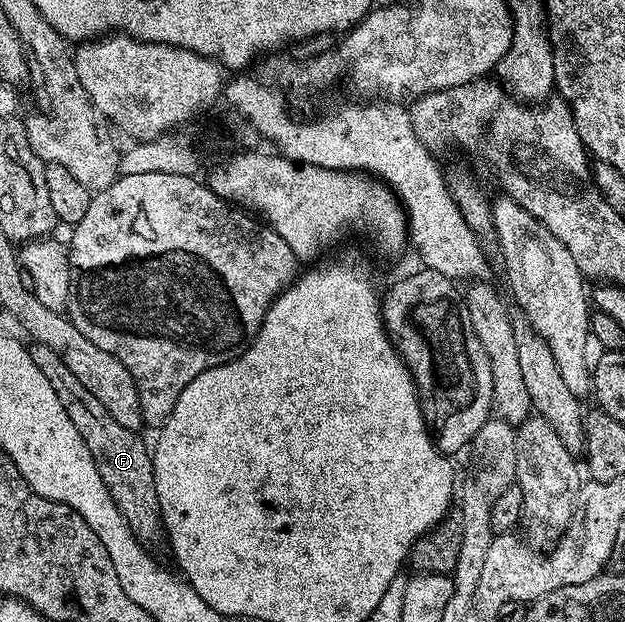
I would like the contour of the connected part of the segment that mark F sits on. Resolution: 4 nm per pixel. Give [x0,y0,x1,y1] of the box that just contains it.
[28,344,165,551]

